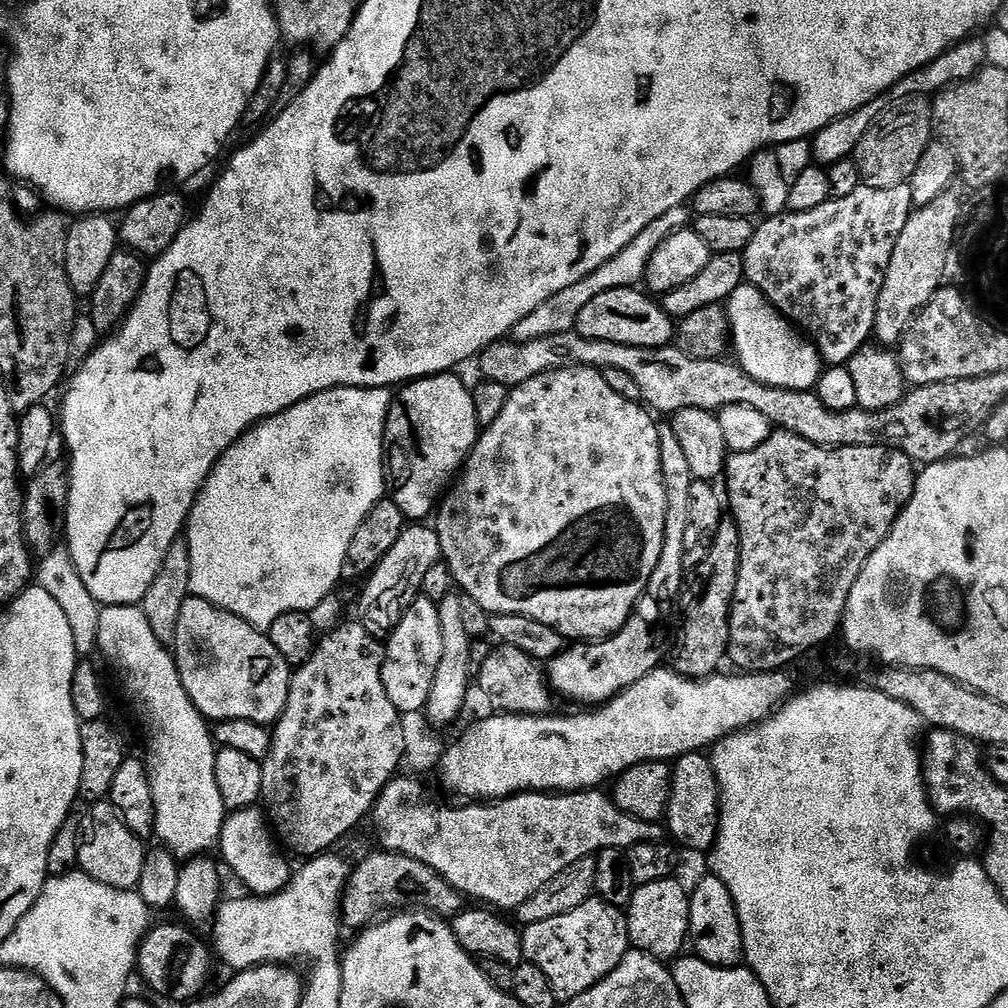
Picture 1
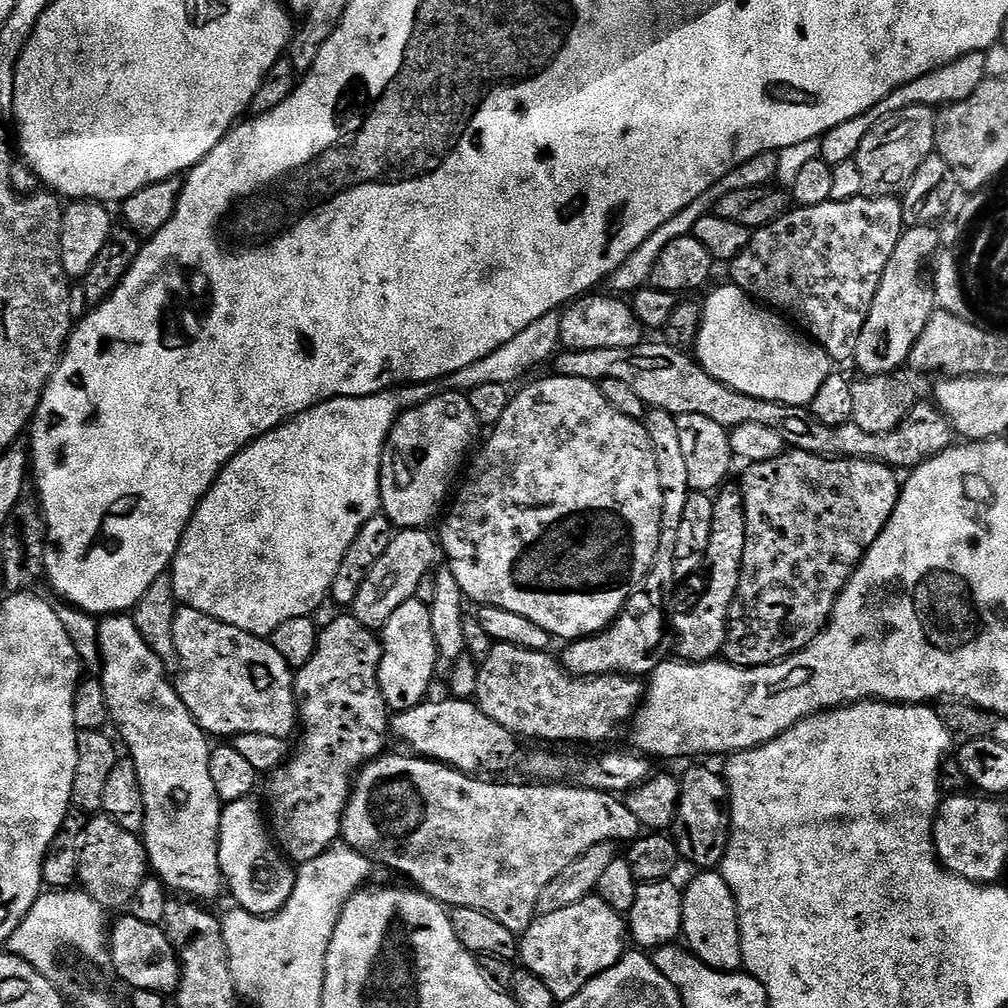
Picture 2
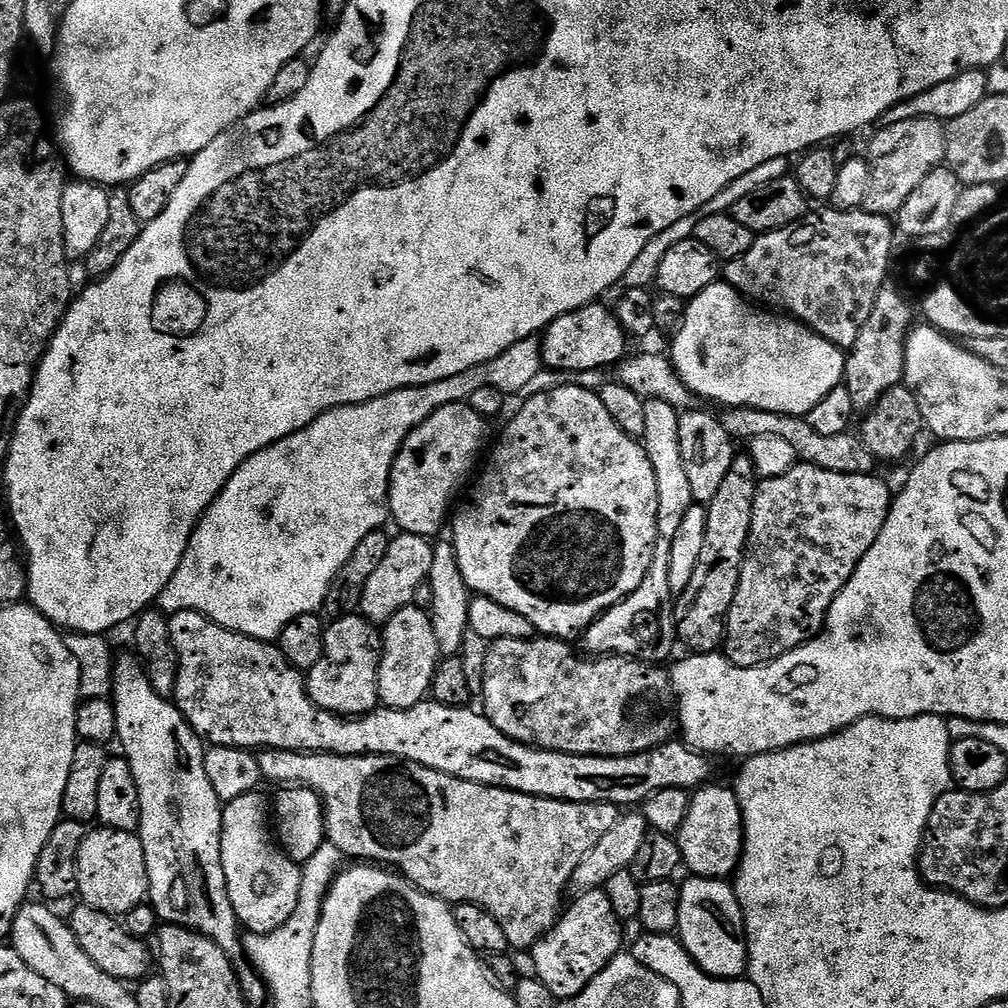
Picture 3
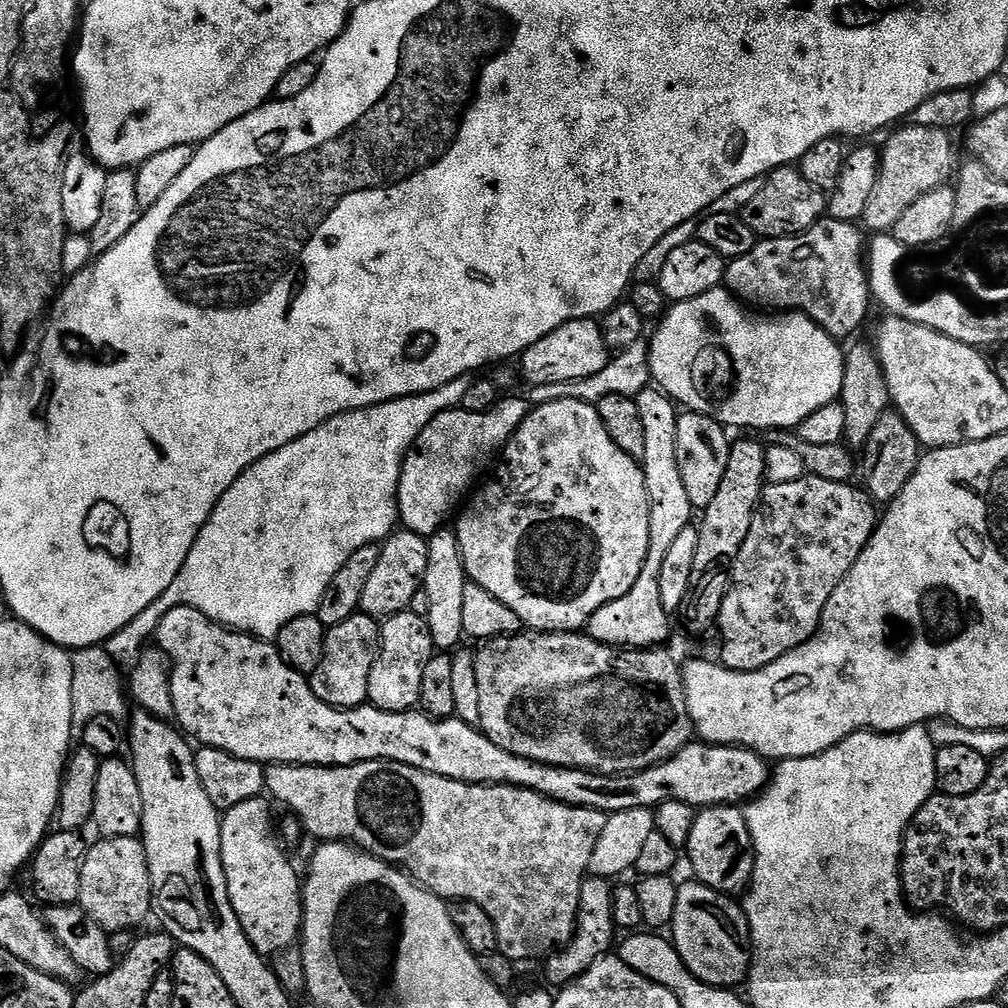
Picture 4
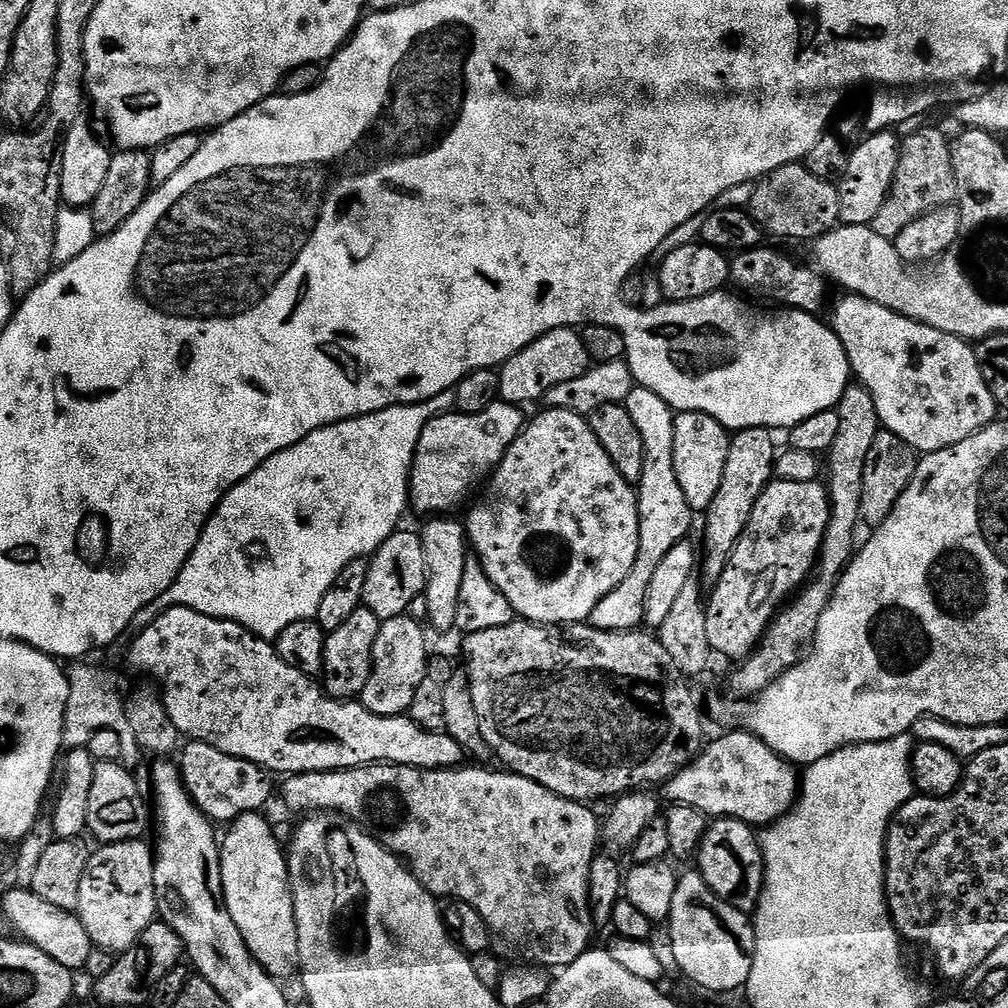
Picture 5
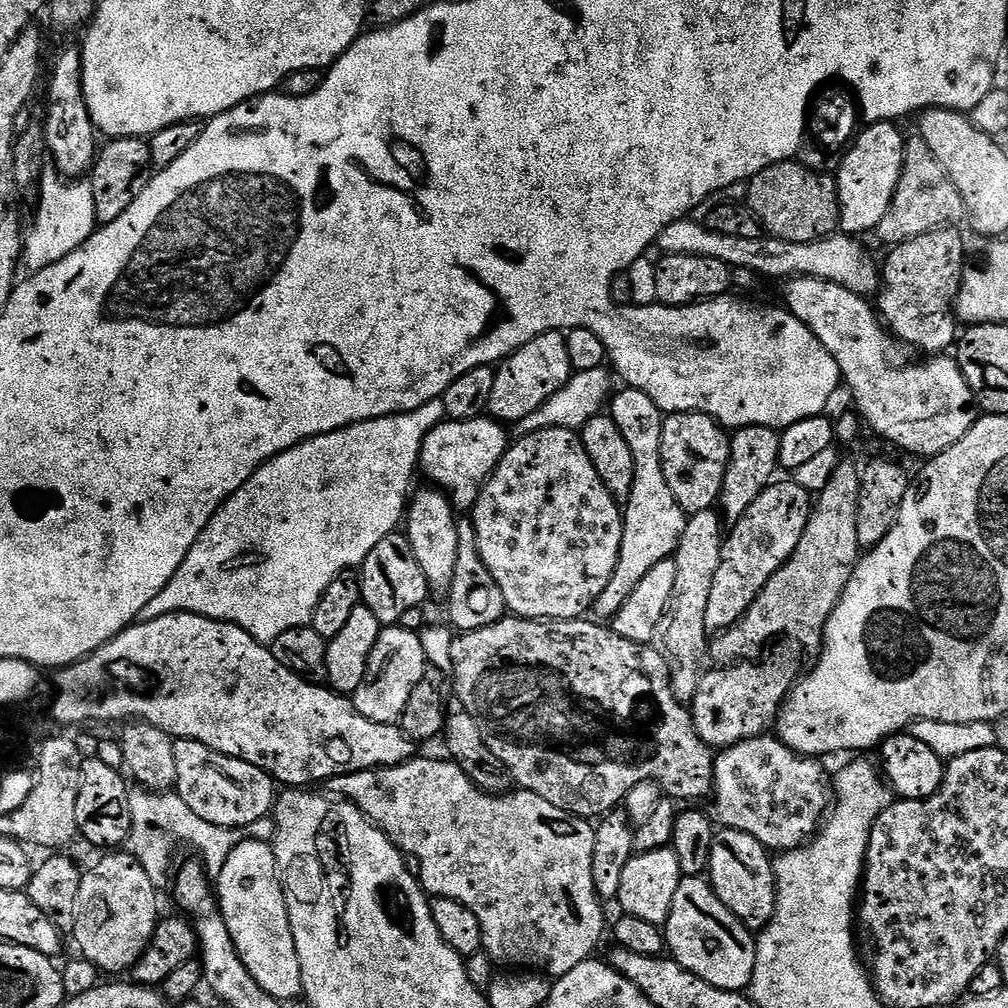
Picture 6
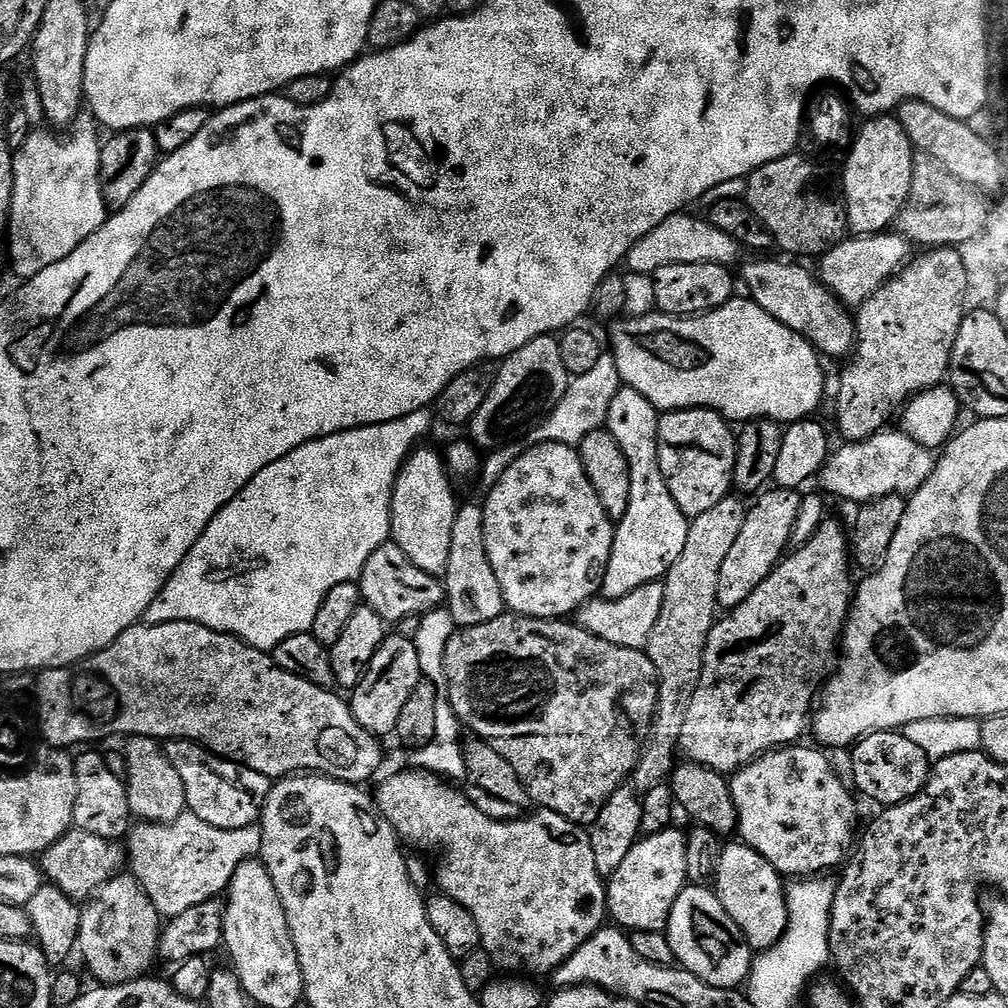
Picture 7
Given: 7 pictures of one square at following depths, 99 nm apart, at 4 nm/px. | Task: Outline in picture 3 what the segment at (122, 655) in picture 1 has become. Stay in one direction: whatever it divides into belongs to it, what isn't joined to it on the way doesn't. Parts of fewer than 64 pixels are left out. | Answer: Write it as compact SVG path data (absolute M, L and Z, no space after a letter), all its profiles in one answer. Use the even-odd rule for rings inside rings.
M135 655L115 657L112 693L110 699L116 705L118 730L116 740L119 751L134 770L134 782L138 782L140 826L138 835L146 854L148 871L148 900L159 919L165 924L177 924L210 938L224 953L236 958L242 952L242 928L234 914L230 894L226 886L226 874L222 870L222 814L224 809L210 778L206 778L204 754L206 745L188 724L188 719L169 697L158 694L144 672L144 665Z

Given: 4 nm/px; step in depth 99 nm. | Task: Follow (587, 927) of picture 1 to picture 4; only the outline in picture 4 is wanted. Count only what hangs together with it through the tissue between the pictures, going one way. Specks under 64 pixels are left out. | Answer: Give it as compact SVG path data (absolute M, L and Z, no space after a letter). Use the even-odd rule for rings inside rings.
M585 879L580 891L580 909L576 915L576 929L572 940L559 952L553 952L551 956L547 957L546 963L543 965L543 967L545 966L544 972L548 975L549 982L547 981L547 983L549 985L563 986L572 983L582 974L586 974L586 970L590 970L590 966L594 966L594 962L598 962L603 956L609 955L613 951L618 929L612 913L612 889L613 885L607 880Z

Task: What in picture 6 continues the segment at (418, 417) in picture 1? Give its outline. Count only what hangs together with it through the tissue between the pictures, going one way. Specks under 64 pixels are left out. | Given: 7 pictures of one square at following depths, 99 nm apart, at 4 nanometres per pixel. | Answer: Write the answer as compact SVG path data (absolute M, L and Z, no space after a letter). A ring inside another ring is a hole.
M485 414L473 420L445 419L426 434L420 447L419 467L433 480L437 489L450 497L460 510L470 510L478 502L484 483L508 452L510 432L499 420Z

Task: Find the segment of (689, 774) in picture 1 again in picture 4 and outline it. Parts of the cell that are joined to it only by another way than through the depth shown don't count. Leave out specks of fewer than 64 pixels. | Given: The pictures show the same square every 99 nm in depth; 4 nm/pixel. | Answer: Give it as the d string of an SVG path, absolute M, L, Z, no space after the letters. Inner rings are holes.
M715 804L701 808L694 818L694 827L690 830L688 864L699 883L733 898L749 891L756 865L754 846L750 830L746 826L743 807L734 804Z

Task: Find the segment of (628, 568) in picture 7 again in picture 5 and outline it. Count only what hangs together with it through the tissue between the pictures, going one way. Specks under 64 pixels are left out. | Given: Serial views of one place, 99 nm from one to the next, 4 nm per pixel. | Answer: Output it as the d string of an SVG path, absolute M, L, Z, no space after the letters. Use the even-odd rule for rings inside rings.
M639 386L632 389L629 397L623 402L625 410L630 414L630 418L634 420L634 426L638 426L638 434L642 434L642 446L646 450L646 460L642 466L642 478L638 485L636 501L638 502L638 514L640 515L640 525L638 526L638 558L634 558L634 566L630 566L630 574L626 574L626 578L622 578L622 582L618 582L618 586L614 590L610 590L610 594L606 594L606 598L602 598L602 602L598 602L598 606L594 606L590 623L593 628L598 630L606 630L607 632L631 632L639 629L644 624L644 603L646 602L646 594L650 581L654 579L654 573L658 571L658 566L662 563L662 558L666 558L666 554L670 554L670 550L674 550L674 546L685 543L688 531L692 528L692 519L694 513L691 506L686 502L686 494L682 494L682 486L678 486L678 478L674 474L674 422L676 421L674 410L666 402L662 402L662 398L658 398L658 394L654 394L654 390L646 390Z

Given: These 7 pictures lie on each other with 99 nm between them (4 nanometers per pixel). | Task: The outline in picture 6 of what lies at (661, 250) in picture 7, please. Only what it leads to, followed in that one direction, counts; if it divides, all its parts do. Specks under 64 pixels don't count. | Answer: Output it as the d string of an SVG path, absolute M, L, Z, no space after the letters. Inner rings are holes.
M685 218L666 226L656 239L655 247L661 248L664 256L674 254L698 254L704 258L718 258L718 262L726 262L733 270L745 270L762 276L813 276L819 280L829 280L838 286L846 286L854 294L865 298L879 293L882 287L882 268L872 261L872 256L859 243L859 239L847 234L833 234L814 242L786 242L776 236L767 234L758 238L733 238L727 234L718 234L718 230L710 230L707 223L700 224L696 218Z

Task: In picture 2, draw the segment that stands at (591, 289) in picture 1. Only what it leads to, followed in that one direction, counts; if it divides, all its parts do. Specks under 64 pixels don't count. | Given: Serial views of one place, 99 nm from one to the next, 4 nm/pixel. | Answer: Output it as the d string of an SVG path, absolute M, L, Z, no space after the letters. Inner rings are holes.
M763 152L750 158L750 162L742 162L742 166L732 167L724 175L722 187L711 188L706 194L694 198L694 202L690 202L690 206L686 206L686 210L674 214L674 218L670 218L670 222L658 226L658 230L654 230L654 234L650 234L650 238L646 238L646 242L642 242L642 246L638 246L638 250L634 250L634 254L630 254L630 258L626 258L626 262L622 262L622 266L618 266L618 270L612 272L606 281L607 287L612 287L609 289L616 294L631 294L645 287L652 279L658 257L662 254L662 250L666 250L666 246L670 246L670 242L678 242L678 238L691 236L694 222L698 222L698 218L709 215L724 194L734 194L734 190L746 190L750 186L771 185L775 181L772 179L775 178L776 171L780 168L780 159L781 157L777 153ZM554 311L538 318L538 322L530 322L522 334L514 334L510 342L498 346L486 358L478 358L478 362L470 362L470 366L462 366L454 374L446 378L446 384L453 392L463 392L465 394L472 392L474 386L490 386L491 384L515 385L515 380L523 381L527 372L535 370L539 364L546 360L551 361L553 357L561 351L562 345L560 335L562 334L562 322L560 321L560 312Z

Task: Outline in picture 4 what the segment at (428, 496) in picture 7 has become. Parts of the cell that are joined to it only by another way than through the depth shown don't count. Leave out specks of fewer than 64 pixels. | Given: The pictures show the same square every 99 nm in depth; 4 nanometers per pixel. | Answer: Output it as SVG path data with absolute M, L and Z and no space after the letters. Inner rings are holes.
M441 530L427 537L428 557L423 590L428 600L428 629L432 635L432 647L436 650L452 650L465 639L462 626L462 609L466 602L466 586L470 583L464 568L464 559L458 546L455 531Z

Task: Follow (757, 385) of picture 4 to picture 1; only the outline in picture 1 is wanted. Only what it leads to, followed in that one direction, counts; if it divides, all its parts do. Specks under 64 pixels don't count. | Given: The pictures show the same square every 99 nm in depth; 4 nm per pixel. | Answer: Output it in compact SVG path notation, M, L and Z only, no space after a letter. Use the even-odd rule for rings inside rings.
M743 283L726 301L730 325L730 348L736 356L735 363L758 382L778 386L782 390L811 392L815 389L822 371L820 351L807 336L801 334L781 316L759 290L750 283Z

